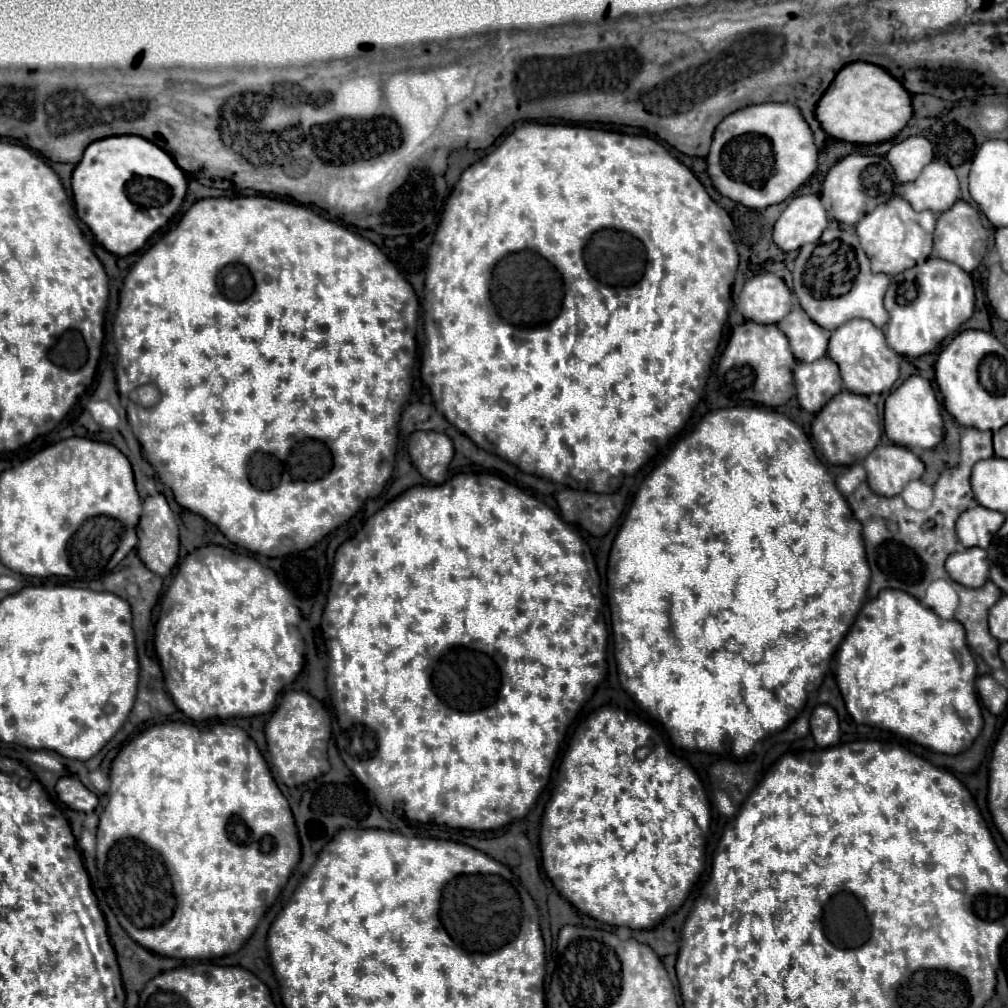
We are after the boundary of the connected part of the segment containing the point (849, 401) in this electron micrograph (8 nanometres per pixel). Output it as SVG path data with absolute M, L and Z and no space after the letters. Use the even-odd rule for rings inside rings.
M839 392L833 396L821 412L817 412L815 420L811 426L811 437L825 456L827 462L831 464L853 464L853 462L863 462L865 456L879 444L881 440L881 420L877 406L869 402L867 396L859 396L853 392Z

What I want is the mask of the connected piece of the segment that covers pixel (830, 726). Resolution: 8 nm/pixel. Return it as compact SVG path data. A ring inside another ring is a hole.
M821 704L813 710L811 734L819 748L829 748L839 742L839 720L837 720L837 712L831 706Z

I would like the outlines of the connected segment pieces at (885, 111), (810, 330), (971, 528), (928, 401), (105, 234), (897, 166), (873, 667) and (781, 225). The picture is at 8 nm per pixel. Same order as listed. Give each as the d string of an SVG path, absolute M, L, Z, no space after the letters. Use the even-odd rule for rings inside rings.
M853 62L841 68L815 106L815 118L827 136L853 144L891 140L911 114L911 94L889 72L869 62Z
M793 308L777 326L789 338L791 352L797 360L813 362L825 356L831 334L819 328L801 308Z
M983 506L965 510L957 520L959 542L965 548L971 548L971 546L987 548L989 542L993 540L995 532L1001 528L1003 520L1005 520L1005 514L983 508Z
M923 376L907 378L897 390L893 390L885 400L885 434L891 442L899 446L919 446L933 448L943 438L943 420L939 412L939 402L933 386Z
M109 136L87 146L73 170L77 216L115 256L127 256L167 224L187 192L187 178L173 158L141 136Z
M909 136L891 146L887 160L893 166L899 182L911 182L933 160L933 146L925 136Z
M879 592L877 598L869 600L861 612L857 614L857 620L853 622L849 634L843 638L841 646L837 648L837 654L835 654L835 674L837 674L837 684L839 684L839 690L841 690L841 696L845 700L845 706L851 714L851 718L857 722L857 724L873 724L873 726L879 726L879 728L885 728L885 730L891 730L903 738L909 738L925 748L931 748L935 752L941 752L941 754L959 754L963 752L965 748L969 748L973 744L973 740L977 738L977 734L981 732L983 728L983 718L981 718L981 706L979 706L979 700L977 700L977 692L975 692L975 676L977 676L977 668L975 668L975 660L967 648L967 642L965 642L965 630L963 626L957 622L957 620L943 620L939 618L931 608L925 608L919 600L915 600L913 596L907 596L907 592Z
M795 196L773 226L773 242L783 252L799 250L803 244L819 240L827 222L827 212L819 196Z

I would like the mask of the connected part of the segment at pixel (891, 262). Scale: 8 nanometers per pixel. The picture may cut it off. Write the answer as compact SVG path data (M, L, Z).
M893 196L885 204L879 204L873 212L863 216L863 220L857 224L857 236L859 236L861 248L871 260L871 270L895 276L899 272L905 272L907 268L923 264L929 258L933 248L935 220L937 220L937 214L915 212L911 204L907 204L907 200L899 196Z

